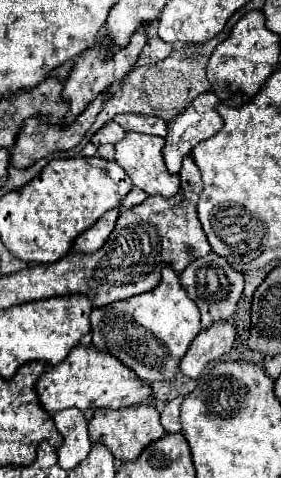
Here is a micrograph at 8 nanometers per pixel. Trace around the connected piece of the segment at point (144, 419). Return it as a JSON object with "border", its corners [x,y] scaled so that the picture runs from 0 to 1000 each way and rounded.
{"border":[[[537,839],[530,847],[488,847],[452,856],[338,856],[331,877],[317,881],[317,910],[331,927],[352,923],[381,931],[409,960],[473,964],[523,927],[573,918],[594,908],[569,885],[569,868],[552,839]]]}

